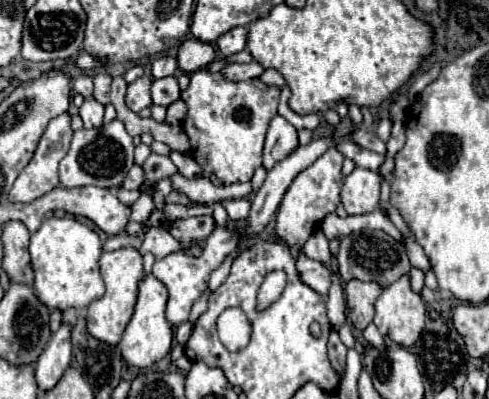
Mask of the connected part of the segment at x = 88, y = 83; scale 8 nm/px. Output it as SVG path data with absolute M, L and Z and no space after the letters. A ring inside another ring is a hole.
M81 74L81 76L73 82L73 90L75 90L77 94L81 94L83 98L91 98L91 94L93 94L93 80L91 80L91 76Z

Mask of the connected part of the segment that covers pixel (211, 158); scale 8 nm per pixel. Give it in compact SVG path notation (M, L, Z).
M197 70L191 74L189 88L181 94L181 98L187 102L187 118L183 122L183 130L189 136L191 142L191 154L197 160L197 164L217 176L221 184L235 184L235 182L249 182L253 172L261 166L263 158L263 142L269 128L271 118L277 114L279 104L279 88L267 86L259 78L247 80L247 82L227 82L219 72L211 74L207 70Z

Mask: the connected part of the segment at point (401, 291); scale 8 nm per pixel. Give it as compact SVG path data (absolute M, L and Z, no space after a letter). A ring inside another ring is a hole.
M401 276L383 290L375 304L375 326L403 348L413 348L425 326L423 298L409 286L409 276Z

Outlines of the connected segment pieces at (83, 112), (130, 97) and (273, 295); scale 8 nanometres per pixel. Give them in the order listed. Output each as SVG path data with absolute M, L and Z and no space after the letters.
M85 100L79 108L79 116L83 120L83 128L99 128L103 126L103 104L97 100Z
M141 76L133 84L127 86L127 106L133 112L141 112L143 108L151 106L151 80L147 76Z
M269 272L257 294L257 310L269 308L283 294L285 282L287 282L287 276L281 276L281 272Z

